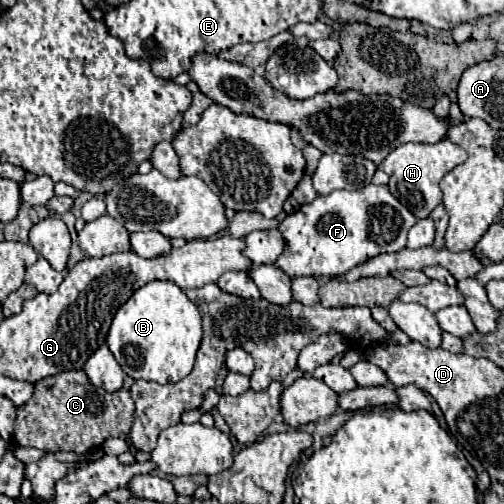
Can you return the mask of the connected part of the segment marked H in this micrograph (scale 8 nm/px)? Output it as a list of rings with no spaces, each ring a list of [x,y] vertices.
[[[440,140],[436,144],[402,144],[392,150],[378,168],[382,168],[390,176],[390,192],[410,208],[416,218],[428,218],[430,212],[442,202],[442,192],[438,182],[444,174],[448,174],[454,166],[466,160],[466,150],[450,140]]]

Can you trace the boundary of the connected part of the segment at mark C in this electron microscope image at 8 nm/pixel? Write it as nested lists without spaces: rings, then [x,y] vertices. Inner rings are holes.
[[[70,370],[70,372],[60,372],[56,376],[48,376],[42,378],[36,386],[34,386],[34,394],[32,398],[18,406],[18,416],[14,422],[14,442],[18,446],[34,446],[46,452],[76,452],[86,454],[92,452],[96,448],[100,448],[104,444],[104,440],[108,438],[126,438],[130,428],[134,422],[134,402],[130,398],[128,390],[116,390],[116,392],[108,392],[104,388],[94,386],[84,370]]]

